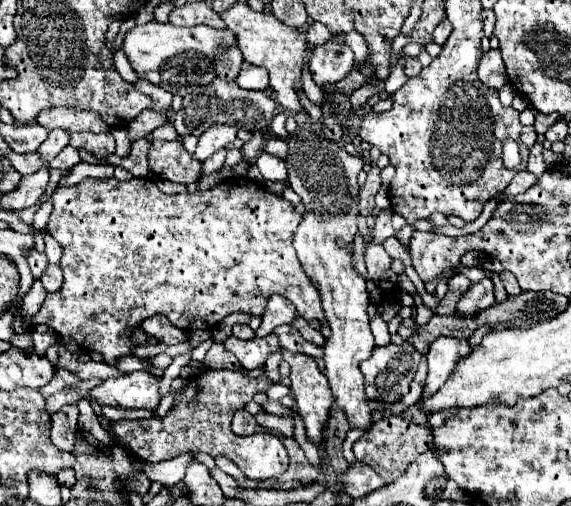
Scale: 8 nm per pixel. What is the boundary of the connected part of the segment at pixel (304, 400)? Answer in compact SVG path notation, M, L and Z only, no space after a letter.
M282 350L282 356L284 360L290 364L292 368L292 374L290 374L290 390L292 390L292 395L298 404L298 412L306 424L306 434L308 438L318 446L322 448L324 446L324 424L328 420L328 410L330 406L334 404L334 396L330 392L330 386L328 386L328 380L326 376L318 370L316 366L316 360L306 356L306 354L298 354L298 352L286 352Z

